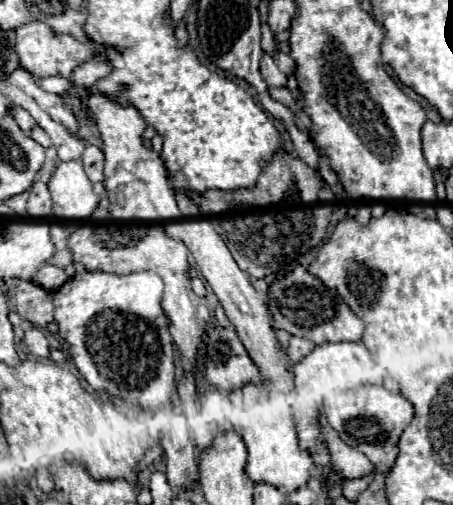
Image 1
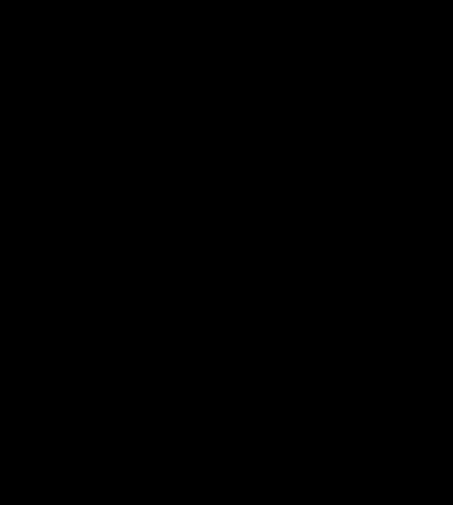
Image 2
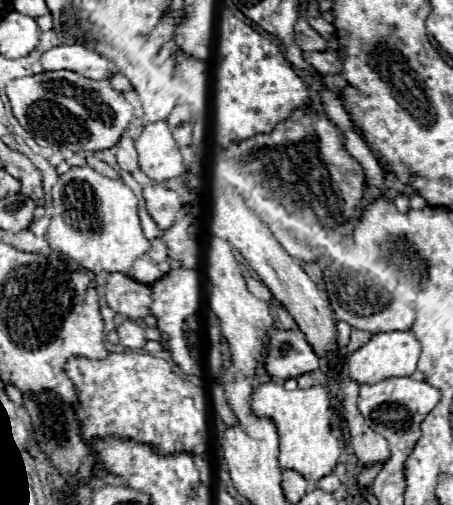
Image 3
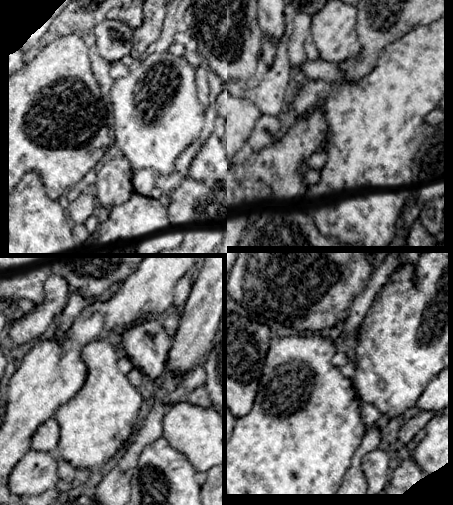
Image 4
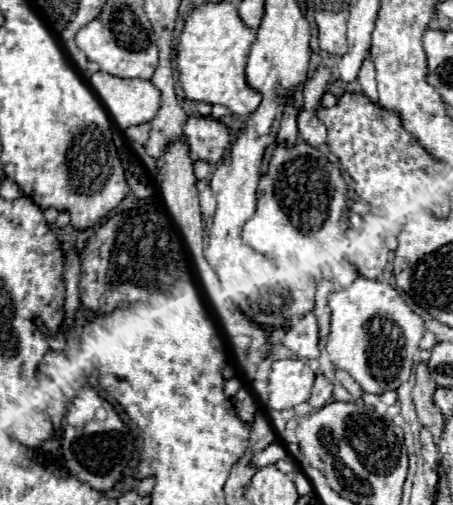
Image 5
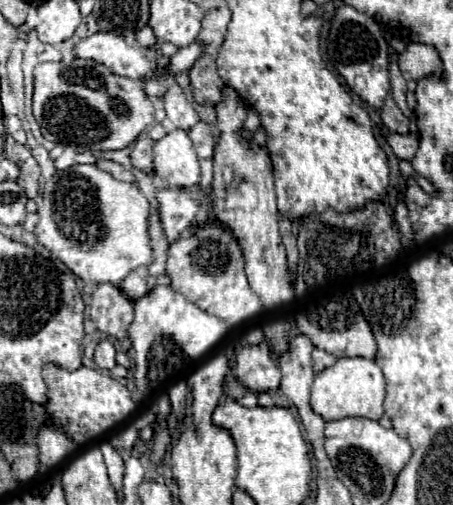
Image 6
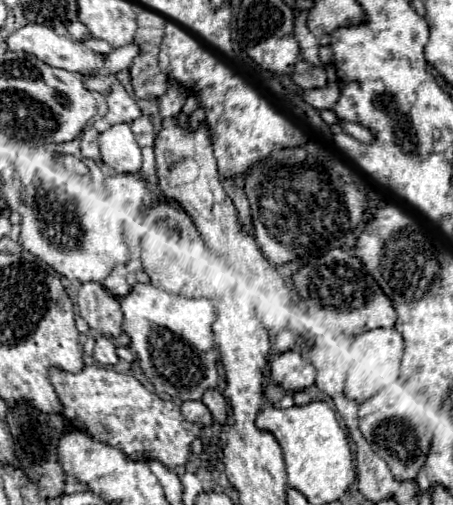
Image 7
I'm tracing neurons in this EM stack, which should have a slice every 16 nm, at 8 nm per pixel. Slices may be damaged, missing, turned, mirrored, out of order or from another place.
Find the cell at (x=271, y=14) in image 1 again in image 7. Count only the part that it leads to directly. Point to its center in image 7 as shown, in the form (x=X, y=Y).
(x=333, y=11)

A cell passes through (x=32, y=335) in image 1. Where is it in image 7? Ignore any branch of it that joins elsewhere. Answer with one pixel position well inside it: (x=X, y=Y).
(x=106, y=355)

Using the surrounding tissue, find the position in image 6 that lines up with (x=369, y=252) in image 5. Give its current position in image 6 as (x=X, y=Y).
(x=108, y=311)

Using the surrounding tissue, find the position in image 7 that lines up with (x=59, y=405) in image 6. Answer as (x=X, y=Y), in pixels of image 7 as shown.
(x=72, y=410)

